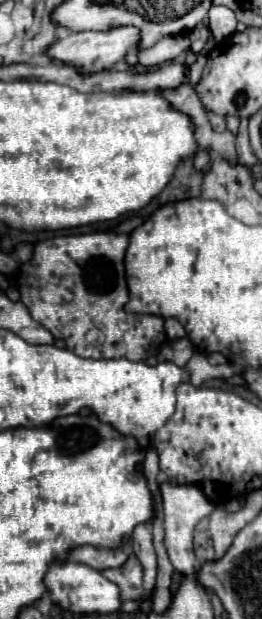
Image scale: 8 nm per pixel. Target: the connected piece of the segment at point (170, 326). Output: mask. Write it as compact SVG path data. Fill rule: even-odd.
M168 318L168 320L164 322L164 328L166 328L168 338L172 338L172 340L186 338L186 330L184 330L184 326L182 326L180 322L176 322L176 318Z

